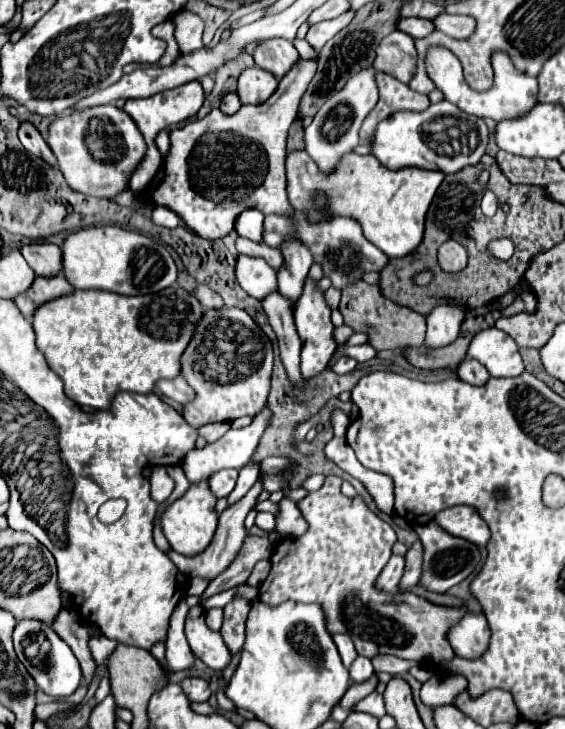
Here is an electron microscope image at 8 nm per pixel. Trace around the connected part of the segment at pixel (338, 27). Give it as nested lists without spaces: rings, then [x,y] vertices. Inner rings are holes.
[[[347,10],[345,14],[333,18],[333,20],[323,20],[319,24],[311,26],[307,32],[307,42],[319,52],[327,40],[331,40],[335,34],[339,34],[353,20],[353,16],[355,16],[355,10]]]

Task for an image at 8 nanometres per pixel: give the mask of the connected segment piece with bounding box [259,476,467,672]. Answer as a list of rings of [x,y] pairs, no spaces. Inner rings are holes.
[[[327,476],[327,478],[325,478],[325,484],[323,484],[317,492],[311,492],[305,500],[297,502],[301,514],[303,514],[305,520],[309,522],[309,530],[307,530],[303,536],[299,536],[299,538],[283,538],[283,540],[275,546],[275,552],[273,552],[273,556],[271,556],[273,568],[271,568],[269,578],[267,578],[267,580],[263,582],[263,586],[259,588],[259,600],[261,600],[263,604],[269,604],[269,606],[279,606],[281,602],[287,602],[287,600],[293,600],[293,602],[315,602],[315,604],[319,604],[319,606],[323,608],[323,612],[325,612],[327,630],[329,630],[331,634],[337,634],[337,632],[349,634],[349,636],[353,638],[353,642],[355,642],[355,650],[357,650],[361,656],[373,658],[375,654],[393,654],[393,656],[403,658],[403,660],[413,660],[413,662],[423,662],[423,664],[429,664],[429,662],[431,662],[431,668],[433,668],[435,672],[445,672],[441,666],[447,664],[447,662],[451,662],[451,660],[455,658],[455,652],[453,652],[453,648],[451,648],[451,644],[449,644],[449,640],[447,640],[447,634],[449,634],[449,630],[467,614],[467,606],[459,606],[459,608],[441,606],[441,604],[433,604],[433,602],[429,602],[427,598],[417,596],[417,594],[403,594],[403,598],[391,598],[391,596],[387,596],[387,594],[383,594],[383,592],[377,592],[377,590],[373,588],[375,578],[379,576],[379,572],[383,570],[383,566],[385,566],[387,560],[391,558],[391,554],[393,554],[391,548],[393,548],[393,544],[397,542],[397,536],[395,536],[395,530],[393,530],[387,522],[383,522],[375,512],[369,510],[369,506],[365,504],[365,500],[363,500],[361,496],[355,496],[355,498],[343,496],[343,494],[341,494],[341,482],[343,482],[343,480],[341,480],[339,476]]]

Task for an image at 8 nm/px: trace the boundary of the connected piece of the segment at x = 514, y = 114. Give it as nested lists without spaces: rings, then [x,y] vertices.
[[[433,46],[427,52],[427,74],[431,76],[435,86],[445,94],[445,100],[453,102],[463,112],[475,114],[475,116],[481,116],[481,118],[493,118],[497,122],[517,120],[517,118],[525,116],[527,112],[531,112],[537,104],[537,90],[539,90],[537,78],[531,78],[523,72],[517,72],[515,66],[511,66],[511,60],[503,52],[495,52],[493,70],[495,70],[495,76],[497,76],[493,88],[487,90],[487,92],[475,92],[465,84],[461,63],[449,50]]]

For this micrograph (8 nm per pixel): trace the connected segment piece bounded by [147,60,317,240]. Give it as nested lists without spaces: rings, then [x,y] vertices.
[[[299,60],[299,64],[293,66],[287,76],[283,76],[277,90],[271,94],[267,102],[259,106],[241,106],[241,110],[233,116],[227,116],[219,108],[213,108],[205,118],[185,124],[183,128],[171,130],[169,132],[171,150],[163,160],[161,170],[157,172],[155,192],[153,192],[153,182],[147,188],[149,200],[175,210],[187,228],[191,228],[193,232],[197,232],[207,240],[217,240],[229,234],[239,214],[249,208],[257,208],[263,214],[271,214],[271,212],[289,214],[291,204],[285,192],[285,180],[287,180],[285,178],[285,142],[287,142],[289,126],[295,120],[295,114],[299,108],[299,100],[315,76],[315,68],[317,68],[315,62]]]

